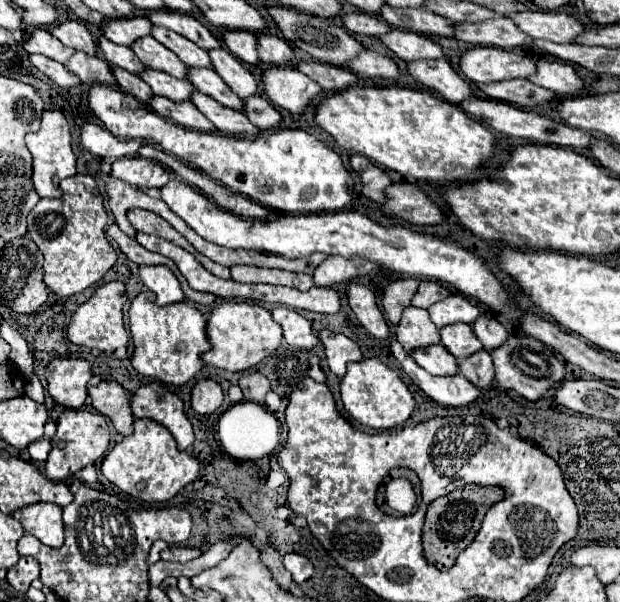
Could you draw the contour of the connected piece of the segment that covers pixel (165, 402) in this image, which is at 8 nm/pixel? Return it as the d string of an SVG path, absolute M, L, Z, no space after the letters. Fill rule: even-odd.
M159 381L157 385L139 387L139 391L131 397L131 409L135 417L153 419L167 427L177 441L177 449L187 451L193 445L193 425L183 413L183 401Z

